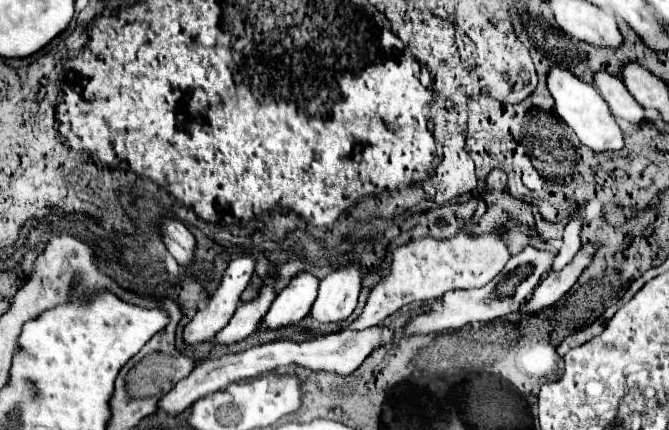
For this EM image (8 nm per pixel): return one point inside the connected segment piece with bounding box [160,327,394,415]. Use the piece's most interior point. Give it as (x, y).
(344, 352)

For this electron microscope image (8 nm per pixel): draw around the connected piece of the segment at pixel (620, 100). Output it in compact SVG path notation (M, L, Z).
M604 69L596 71L594 85L614 115L626 119L628 123L640 123L646 119L644 107L634 101L634 97L626 91L626 87L618 79L618 75L612 75Z

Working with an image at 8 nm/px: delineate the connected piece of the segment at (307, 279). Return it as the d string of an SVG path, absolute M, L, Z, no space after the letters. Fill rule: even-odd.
M312 271L298 273L290 285L278 293L274 299L268 315L260 323L260 331L266 329L278 329L284 325L298 323L302 317L310 313L310 307L318 295L318 283L320 279Z

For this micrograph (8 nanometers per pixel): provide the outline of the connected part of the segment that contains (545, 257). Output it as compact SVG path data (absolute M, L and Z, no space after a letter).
M532 245L524 247L524 251L510 257L504 271L500 275L496 275L488 285L484 285L480 289L454 289L454 291L448 291L442 297L440 309L436 313L430 311L430 313L424 313L424 315L416 315L410 323L406 323L402 335L412 337L412 335L420 335L420 333L460 329L466 323L476 323L476 321L478 323L488 323L488 321L494 321L498 317L514 313L520 307L520 303L524 303L532 295L532 291L540 283L542 275L552 269L554 257L556 257L556 251L540 251Z

